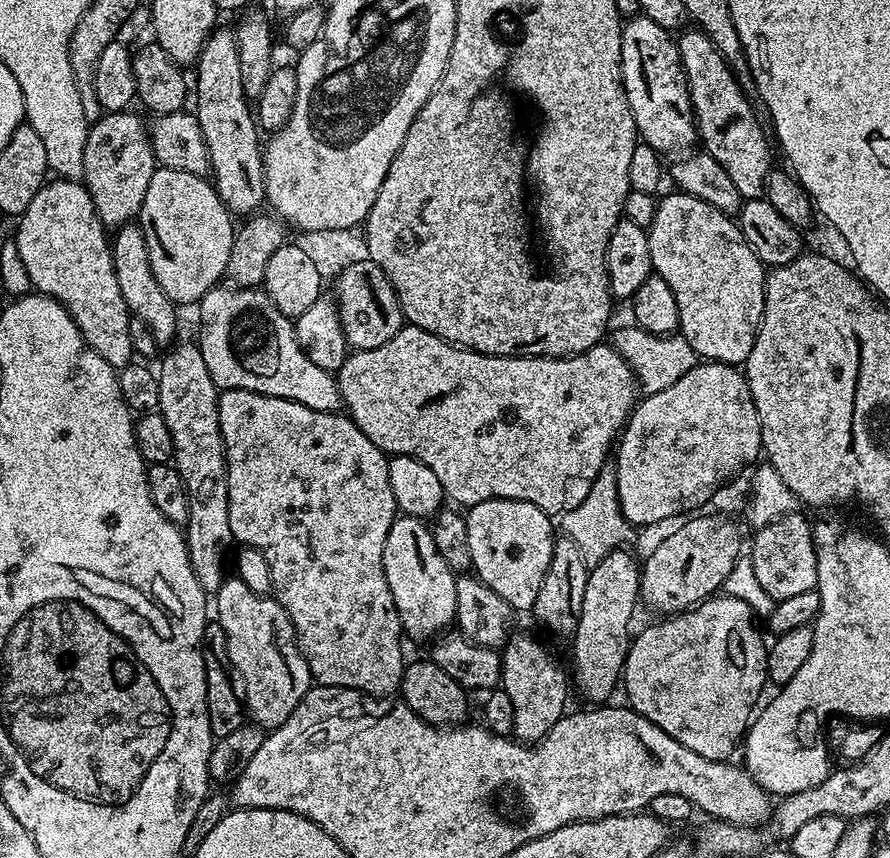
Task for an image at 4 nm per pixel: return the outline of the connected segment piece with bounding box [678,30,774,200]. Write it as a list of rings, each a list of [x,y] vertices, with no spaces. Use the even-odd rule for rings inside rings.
[[[684,30],[679,33],[678,43],[680,46],[682,66],[688,79],[688,93],[692,98],[692,109],[696,115],[696,131],[698,133],[699,143],[702,145],[703,151],[712,155],[714,162],[722,162],[722,167],[726,170],[726,174],[730,174],[735,188],[738,189],[738,194],[742,194],[745,200],[761,199],[764,196],[764,187],[766,186],[768,173],[774,167],[771,154],[772,150],[766,144],[767,140],[770,140],[769,135],[767,138],[762,132],[760,122],[756,118],[756,114],[752,110],[747,96],[740,89],[743,88],[741,81],[737,80],[736,76],[733,75],[732,68],[718,54],[718,50],[710,42],[708,35],[699,30],[688,31]]]

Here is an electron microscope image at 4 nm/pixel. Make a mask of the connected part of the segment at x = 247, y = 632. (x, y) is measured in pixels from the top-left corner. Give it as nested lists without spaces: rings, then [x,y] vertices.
[[[232,574],[220,583],[214,594],[214,620],[224,631],[227,663],[238,680],[240,675],[247,719],[265,730],[286,722],[314,681],[296,644],[296,631],[284,607],[271,595],[254,594],[246,582]]]

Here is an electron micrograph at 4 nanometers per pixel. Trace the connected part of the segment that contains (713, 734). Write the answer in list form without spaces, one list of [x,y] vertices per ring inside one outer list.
[[[717,594],[703,600],[694,608],[689,608],[671,618],[661,620],[664,620],[661,624],[652,624],[649,628],[644,628],[637,636],[635,633],[634,639],[628,645],[628,656],[624,659],[622,673],[622,692],[624,688],[625,694],[628,695],[627,707],[633,708],[638,714],[642,714],[650,722],[654,722],[654,726],[666,730],[666,734],[670,734],[670,738],[682,742],[682,746],[694,750],[694,754],[702,754],[702,758],[710,758],[711,760],[728,760],[731,757],[731,752],[735,748],[737,751],[738,745],[743,741],[749,723],[753,719],[754,709],[761,703],[760,691],[763,690],[764,684],[766,685],[768,680],[768,648],[766,640],[764,644],[759,630],[756,629],[755,622],[757,623],[757,621],[754,619],[753,610],[746,602],[742,602],[738,598]]]

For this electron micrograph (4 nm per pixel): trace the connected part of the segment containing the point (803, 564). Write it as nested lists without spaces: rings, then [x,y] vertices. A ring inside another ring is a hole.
[[[788,512],[754,532],[756,537],[753,538],[750,549],[754,575],[758,578],[759,585],[774,601],[785,600],[793,594],[806,594],[806,590],[816,588],[818,558],[816,539],[812,536],[813,521],[807,520],[802,512]]]

